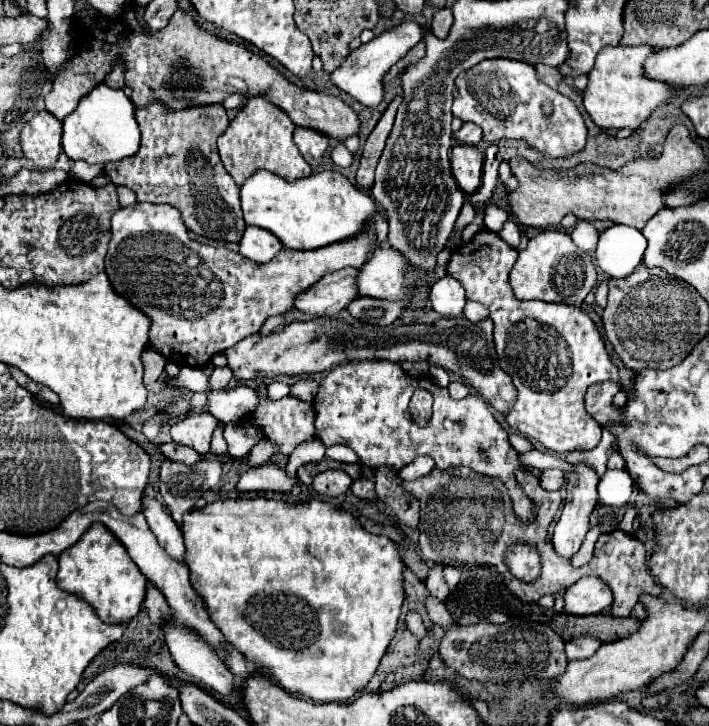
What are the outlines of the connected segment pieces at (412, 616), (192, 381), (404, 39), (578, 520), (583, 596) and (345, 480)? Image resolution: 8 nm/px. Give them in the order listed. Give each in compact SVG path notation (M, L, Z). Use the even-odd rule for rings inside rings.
M410 612L410 614L406 616L406 626L408 626L408 630L410 630L416 638L422 638L422 636L426 634L426 628L424 628L418 612Z
M182 366L182 370L176 376L176 380L180 382L180 386L186 386L186 390L192 390L192 392L208 390L208 378L202 378L202 370L200 368Z
M412 20L400 22L400 24L384 30L382 34L374 36L370 42L362 44L360 48L350 50L350 54L344 58L342 66L338 66L334 72L330 72L328 78L336 88L352 94L364 106L376 106L382 100L382 76L388 72L388 68L392 64L396 64L402 56L406 56L406 52L412 46L416 46L420 42L420 38L422 38L420 24L416 24Z
M584 464L576 466L576 474L568 476L564 510L552 534L556 554L572 558L578 552L588 532L588 516L598 502L596 486L598 486L596 474Z
M580 578L564 592L564 612L574 616L600 614L612 604L612 590L600 578Z
M326 470L314 476L312 488L322 496L334 498L344 494L350 488L350 484L352 484L352 478L344 470Z

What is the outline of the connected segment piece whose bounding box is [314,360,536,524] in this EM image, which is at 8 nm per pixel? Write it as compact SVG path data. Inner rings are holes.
M344 362L322 378L320 390L314 398L314 410L316 438L324 446L344 444L352 448L360 462L368 468L376 470L380 466L390 466L400 470L418 456L434 458L438 470L466 466L478 470L480 474L490 474L506 486L514 504L514 514L522 524L532 522L536 516L534 504L528 502L524 490L514 478L516 470L520 470L520 462L516 450L510 446L508 432L496 422L490 408L478 394L454 400L446 388L434 384L432 380L414 380L408 376L398 362ZM416 388L426 388L434 394L434 412L426 428L416 426L408 412L408 402ZM480 448L488 452L488 462L480 458Z

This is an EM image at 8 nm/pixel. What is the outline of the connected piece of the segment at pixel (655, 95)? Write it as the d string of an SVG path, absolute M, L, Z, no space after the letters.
M648 44L606 46L598 52L596 64L588 74L588 88L584 90L584 108L596 126L636 130L660 104L668 104L674 100L678 92L674 90L674 86L666 86L664 82L646 78L642 70L646 58L654 52L658 52L658 48Z

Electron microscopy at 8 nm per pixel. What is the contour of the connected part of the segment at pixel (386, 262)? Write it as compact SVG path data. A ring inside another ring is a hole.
M378 246L374 250L374 254L370 256L370 260L360 268L360 274L358 274L358 290L360 290L360 296L370 296L370 298L378 298L378 300L390 300L390 302L408 302L408 308L410 310L426 310L426 302L428 302L428 296L430 296L430 288L434 282L438 282L440 278L444 278L448 272L446 272L446 266L450 262L450 256L452 252L450 250L442 250L442 254L438 254L438 264L434 266L434 270L420 270L416 266L412 266L402 252L394 250L392 246ZM412 272L420 278L420 282L416 284L406 284L406 274Z

